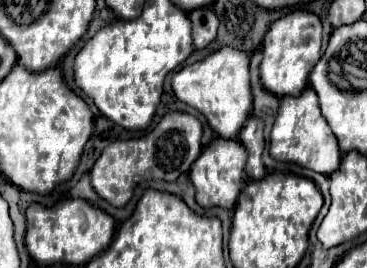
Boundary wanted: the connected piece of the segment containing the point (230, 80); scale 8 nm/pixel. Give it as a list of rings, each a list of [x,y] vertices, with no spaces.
[[[219,48],[203,60],[183,66],[173,74],[173,92],[177,98],[197,108],[209,122],[209,126],[223,138],[237,138],[247,116],[253,108],[251,84],[249,84],[249,56],[235,48]]]

